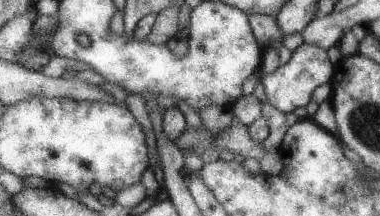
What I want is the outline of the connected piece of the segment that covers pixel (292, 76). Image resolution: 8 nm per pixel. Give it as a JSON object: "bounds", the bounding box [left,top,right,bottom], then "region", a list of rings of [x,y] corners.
{"bounds":[257,42,335,113],"region":[[[303,42],[297,46],[287,64],[279,66],[271,74],[257,74],[259,82],[263,85],[266,102],[283,113],[289,113],[297,107],[306,106],[311,101],[311,92],[321,84],[330,83],[335,67],[327,58],[325,51],[317,46]]]}

